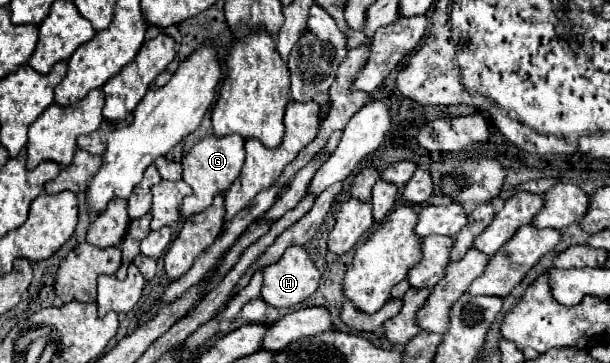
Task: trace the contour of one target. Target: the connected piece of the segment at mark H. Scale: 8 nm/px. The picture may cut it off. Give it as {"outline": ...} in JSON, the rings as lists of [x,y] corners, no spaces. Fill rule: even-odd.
{"outline":[[[302,246],[286,248],[282,258],[264,268],[262,300],[274,308],[290,308],[312,296],[320,272]]]}

